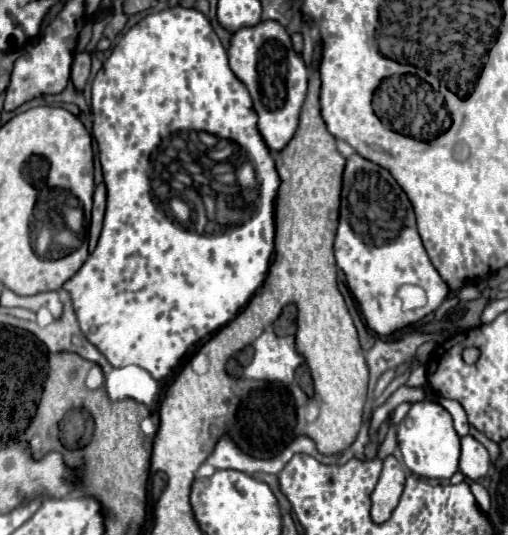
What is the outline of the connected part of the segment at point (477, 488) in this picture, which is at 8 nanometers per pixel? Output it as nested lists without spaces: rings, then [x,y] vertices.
[[[470,483],[470,487],[472,487],[472,493],[474,493],[474,497],[476,497],[476,503],[478,503],[478,507],[486,513],[488,511],[488,505],[490,505],[490,499],[488,499],[488,491],[480,485],[480,483]]]

